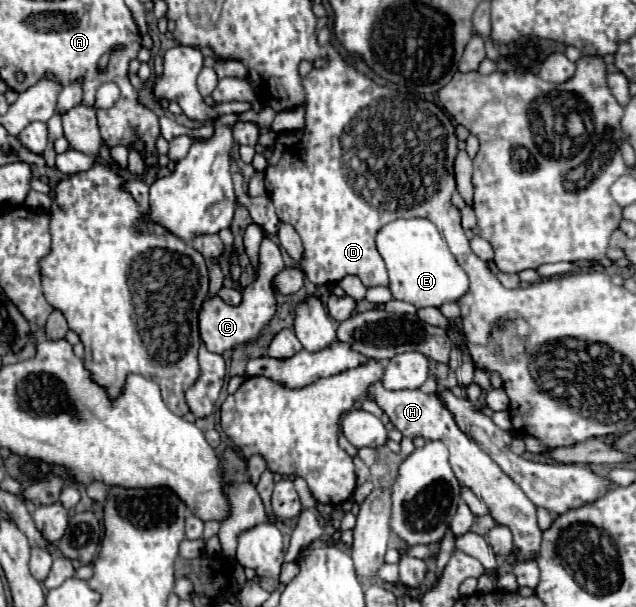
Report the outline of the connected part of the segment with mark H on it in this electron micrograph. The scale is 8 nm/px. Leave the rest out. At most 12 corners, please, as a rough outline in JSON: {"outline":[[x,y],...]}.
{"outline":[[438,392],[368,396],[408,438],[444,442],[458,482],[536,558],[542,530],[520,486],[458,428]]}

